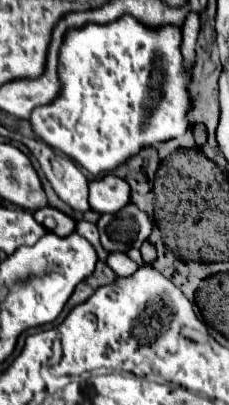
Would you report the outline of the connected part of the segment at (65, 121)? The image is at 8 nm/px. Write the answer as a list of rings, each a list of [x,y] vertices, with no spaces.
[[[123,16],[117,22],[105,26],[85,24],[79,30],[69,30],[59,56],[61,94],[49,106],[33,110],[33,132],[51,148],[67,154],[95,176],[115,170],[119,164],[123,164],[129,156],[137,154],[147,144],[183,136],[187,130],[185,116],[191,108],[187,96],[191,76],[183,70],[183,56],[179,48],[179,28],[163,26],[153,30],[131,16]]]

